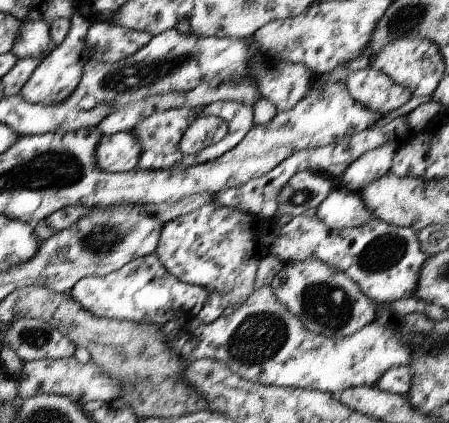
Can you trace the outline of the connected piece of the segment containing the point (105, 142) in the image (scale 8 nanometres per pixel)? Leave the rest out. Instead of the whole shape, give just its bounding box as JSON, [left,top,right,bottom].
[95,132,141,172]

